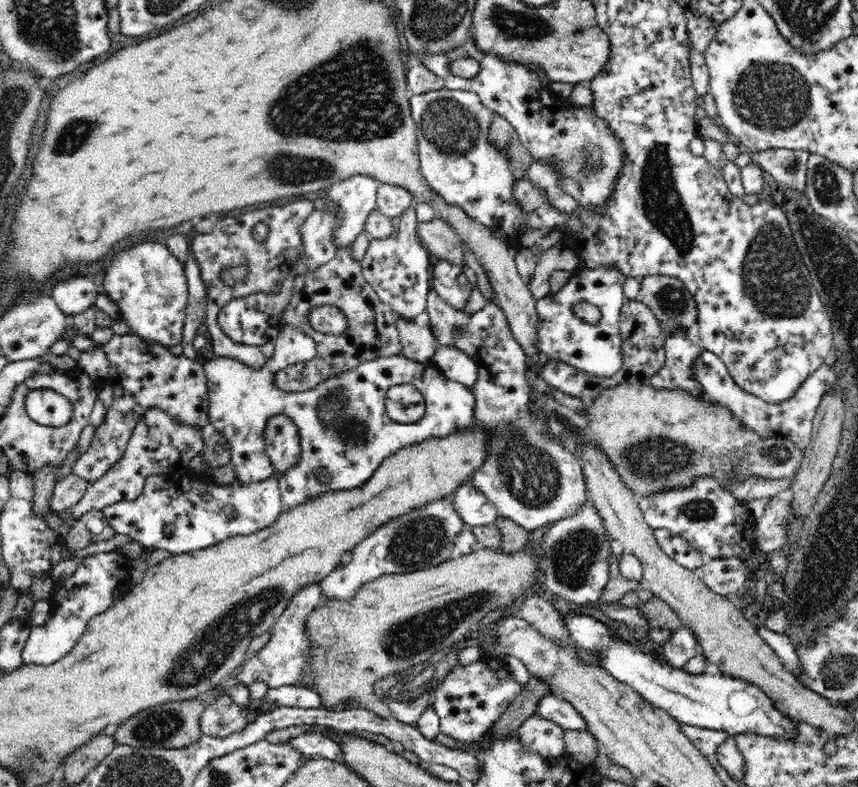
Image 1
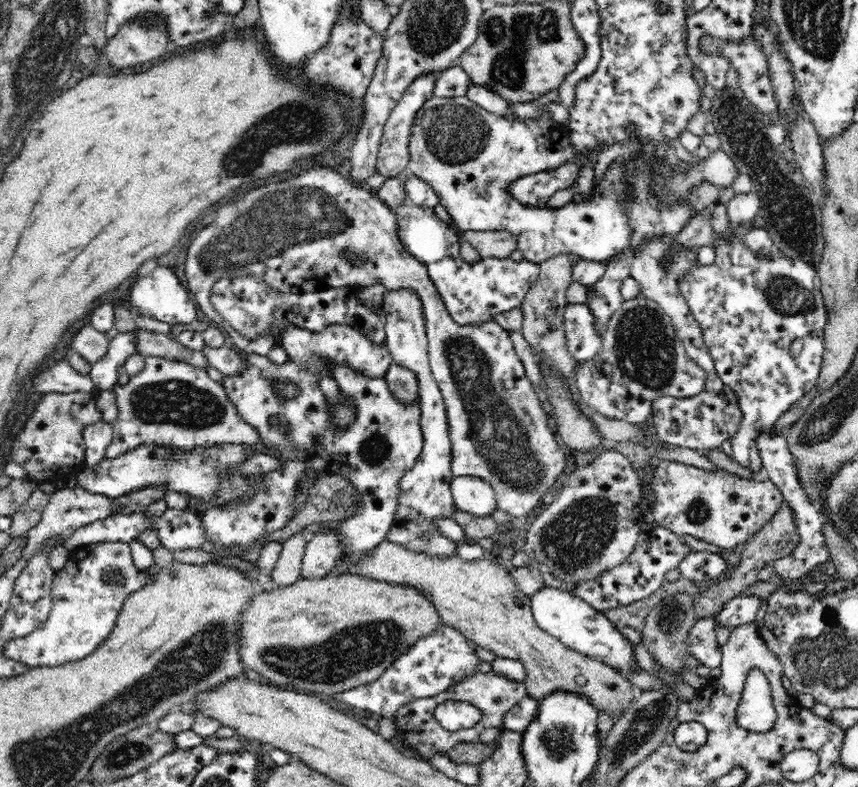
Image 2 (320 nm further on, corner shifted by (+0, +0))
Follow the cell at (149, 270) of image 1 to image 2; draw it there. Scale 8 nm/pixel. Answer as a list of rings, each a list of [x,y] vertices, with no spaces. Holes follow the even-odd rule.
[[[158,265],[150,276],[136,280],[130,291],[131,308],[140,316],[168,322],[171,325],[188,324],[199,318],[198,306],[190,299],[189,290],[182,286],[171,267]]]

